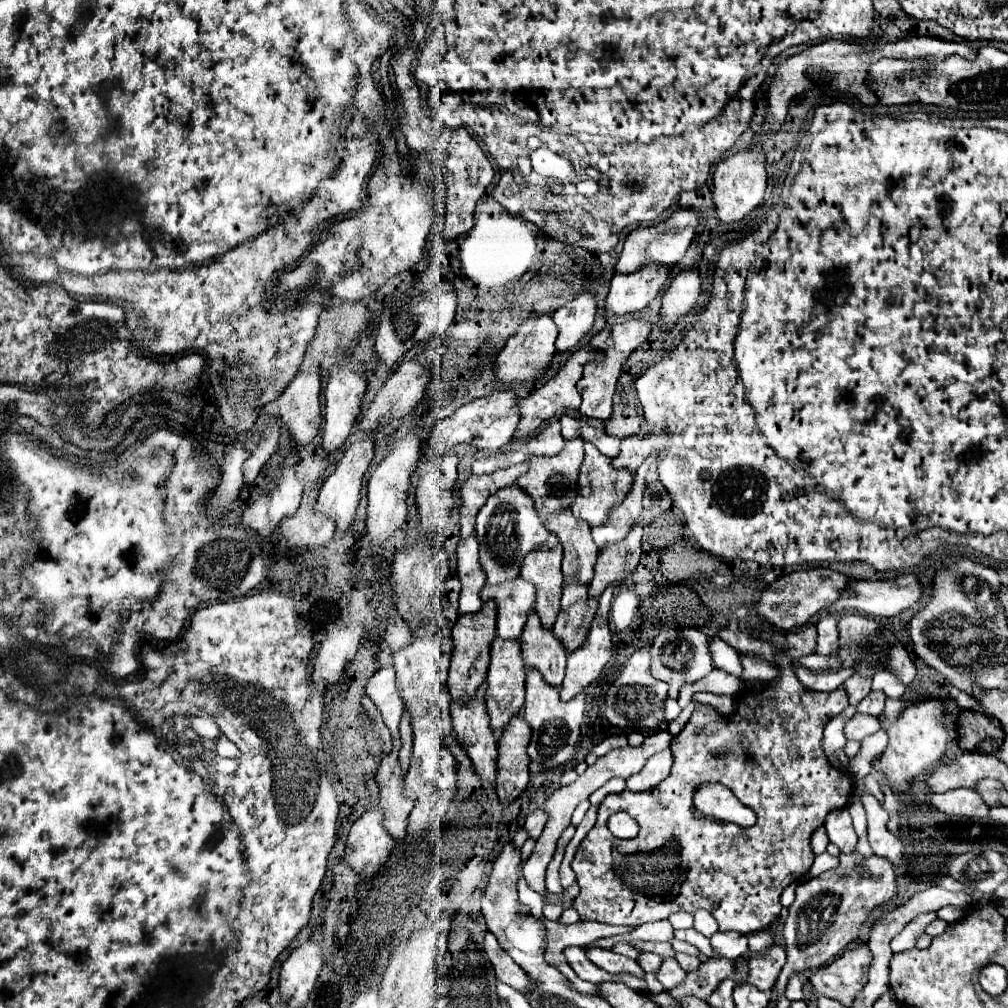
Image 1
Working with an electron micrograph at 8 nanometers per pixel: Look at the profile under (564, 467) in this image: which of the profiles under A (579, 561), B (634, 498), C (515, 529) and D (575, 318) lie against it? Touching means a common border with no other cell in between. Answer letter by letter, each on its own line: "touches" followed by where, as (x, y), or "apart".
A: touches (556, 513)
B: apart
C: touches (532, 502)
D: apart

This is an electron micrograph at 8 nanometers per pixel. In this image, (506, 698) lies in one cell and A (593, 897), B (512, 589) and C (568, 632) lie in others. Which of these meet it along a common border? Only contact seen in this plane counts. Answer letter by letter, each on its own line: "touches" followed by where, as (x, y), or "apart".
A: apart
B: touches (506, 638)
C: apart

